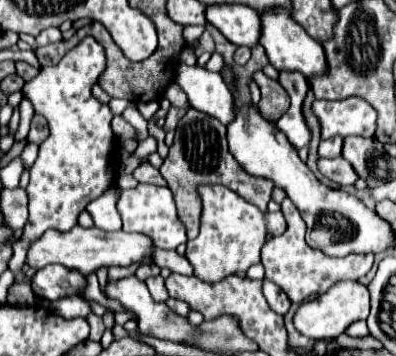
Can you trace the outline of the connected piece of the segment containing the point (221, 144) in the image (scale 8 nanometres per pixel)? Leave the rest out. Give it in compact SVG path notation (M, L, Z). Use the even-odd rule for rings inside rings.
M193 107L179 119L179 123L175 127L175 143L169 149L169 155L163 161L159 171L161 171L163 179L167 181L169 189L173 191L173 197L177 203L177 215L181 217L181 223L185 225L189 239L197 237L197 233L199 233L199 219L201 219L201 197L197 193L199 185L209 185L209 183L225 185L257 207L267 207L267 203L271 199L273 181L269 181L265 177L249 175L229 153L225 125L221 125L217 119L197 111Z

